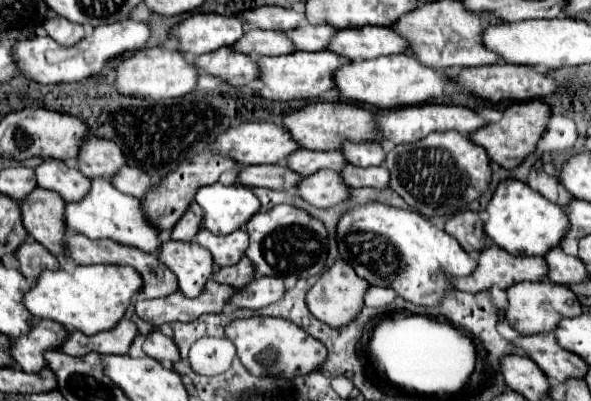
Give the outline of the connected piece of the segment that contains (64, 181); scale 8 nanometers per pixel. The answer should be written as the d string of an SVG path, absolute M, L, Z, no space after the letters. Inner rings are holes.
M43 159L43 163L35 167L35 179L39 187L57 191L67 203L83 199L91 185L77 167L67 167L59 159Z

